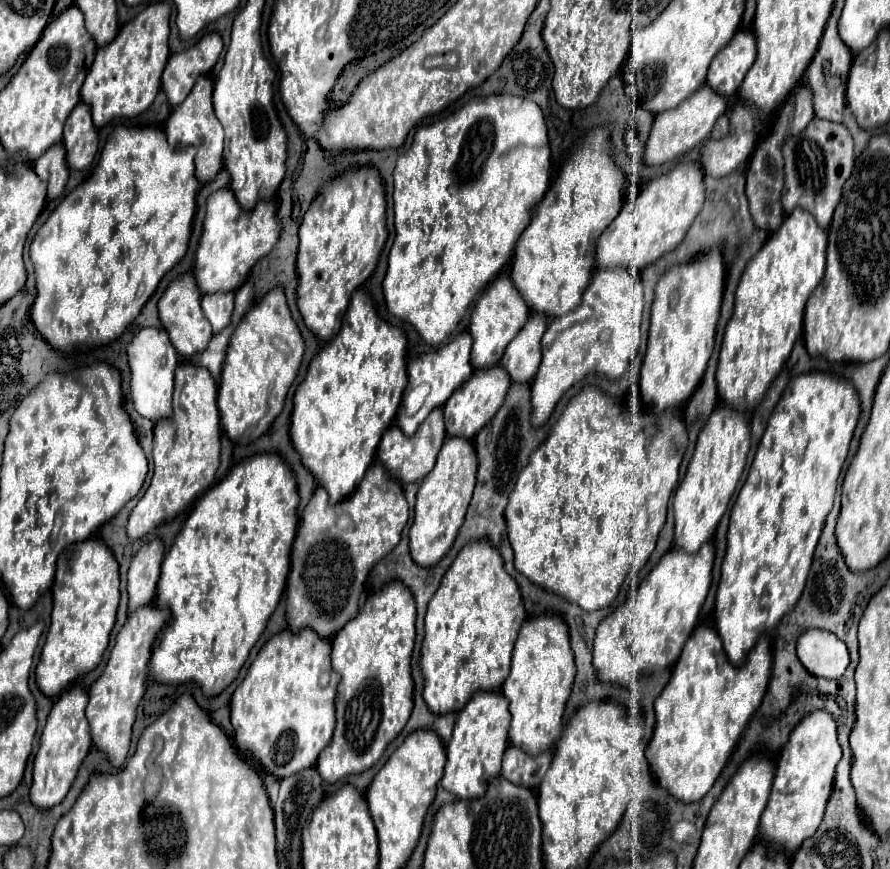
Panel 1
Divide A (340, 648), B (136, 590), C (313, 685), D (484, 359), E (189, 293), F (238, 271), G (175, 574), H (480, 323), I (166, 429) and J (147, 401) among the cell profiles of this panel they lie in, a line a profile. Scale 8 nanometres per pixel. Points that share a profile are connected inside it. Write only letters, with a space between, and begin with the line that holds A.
A
B
C
D H
E
F
G
I
J

